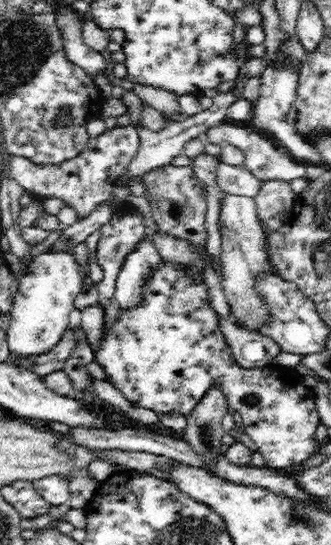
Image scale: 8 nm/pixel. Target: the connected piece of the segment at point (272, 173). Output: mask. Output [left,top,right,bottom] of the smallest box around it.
[202,123,306,182]

